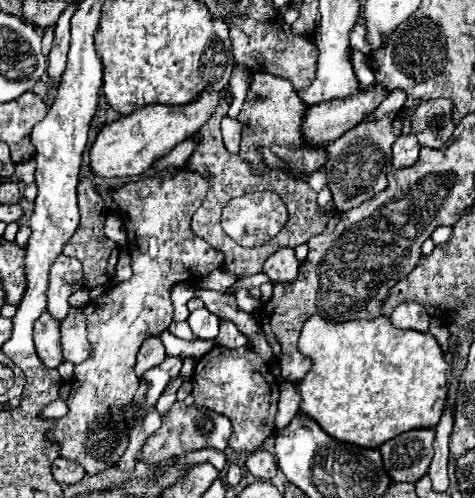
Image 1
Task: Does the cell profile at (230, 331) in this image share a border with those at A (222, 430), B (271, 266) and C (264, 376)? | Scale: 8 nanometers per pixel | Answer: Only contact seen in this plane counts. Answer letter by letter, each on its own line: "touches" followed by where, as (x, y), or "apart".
A: apart
B: apart
C: touches (230, 347)

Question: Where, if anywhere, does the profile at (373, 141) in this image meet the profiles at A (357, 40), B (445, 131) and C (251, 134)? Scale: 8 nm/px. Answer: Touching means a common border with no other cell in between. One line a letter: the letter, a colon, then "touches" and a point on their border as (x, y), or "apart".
A: apart
B: touches (401, 125)
C: touches (327, 157)

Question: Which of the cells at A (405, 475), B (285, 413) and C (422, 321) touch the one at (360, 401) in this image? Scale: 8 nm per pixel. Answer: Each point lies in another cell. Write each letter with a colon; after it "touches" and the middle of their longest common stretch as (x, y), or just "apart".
A: touches (405, 431)
B: touches (299, 396)
C: touches (406, 328)

